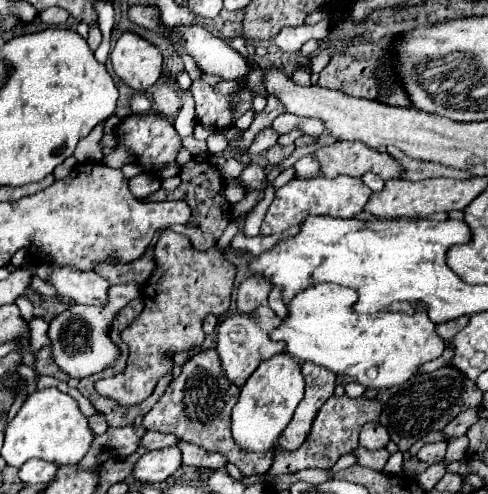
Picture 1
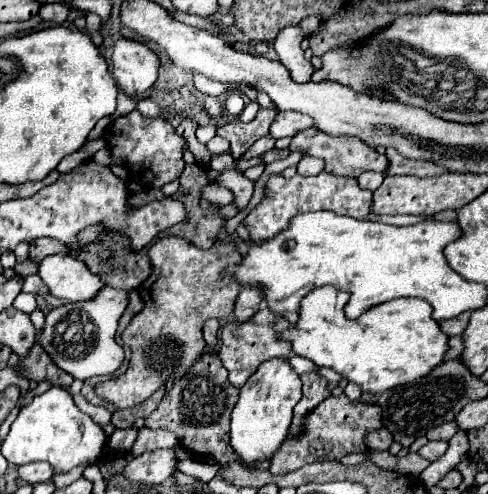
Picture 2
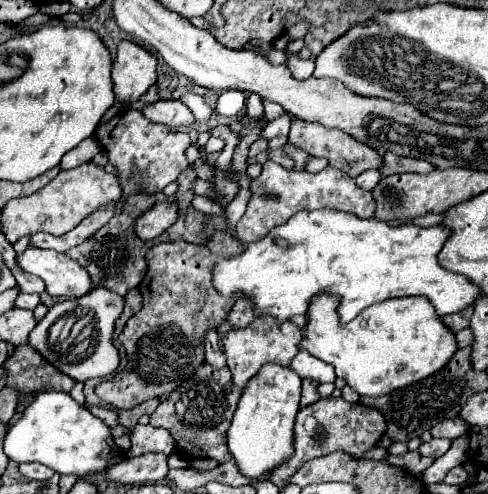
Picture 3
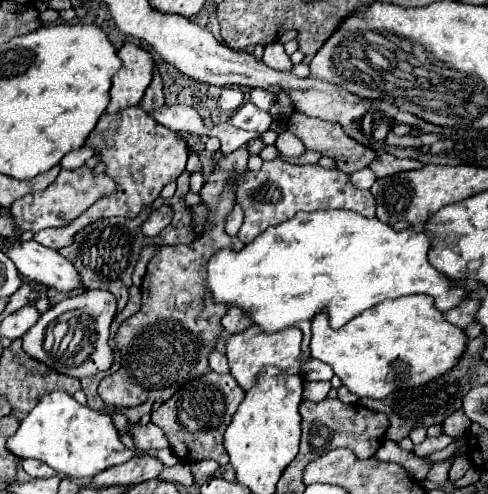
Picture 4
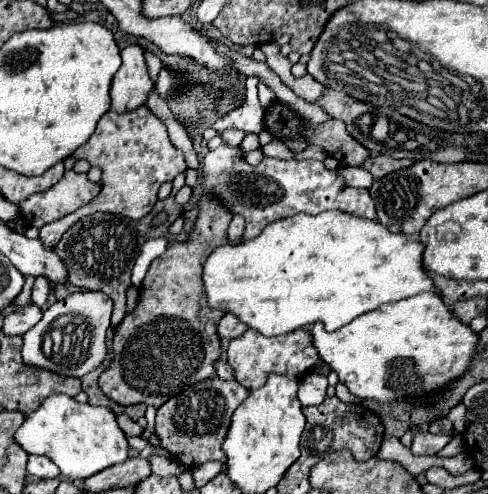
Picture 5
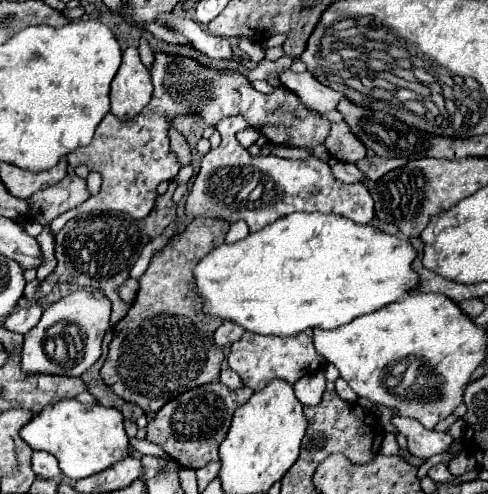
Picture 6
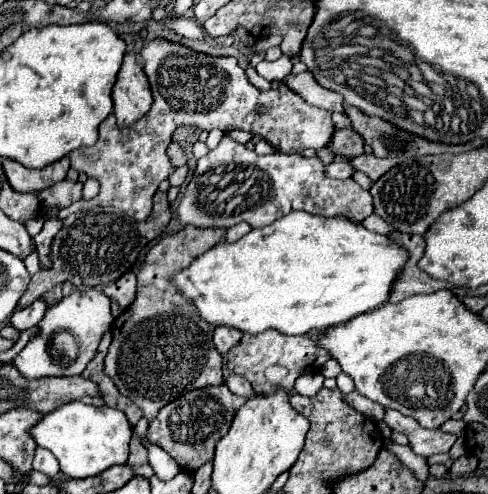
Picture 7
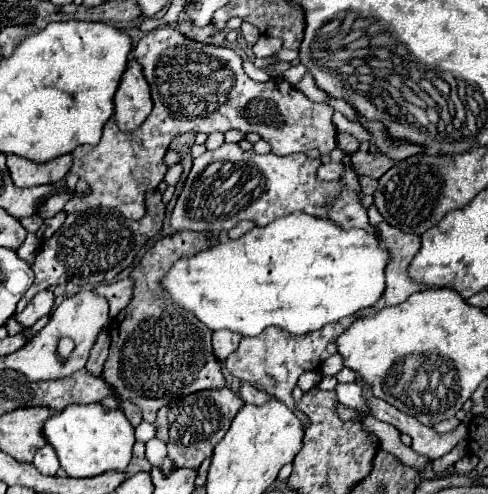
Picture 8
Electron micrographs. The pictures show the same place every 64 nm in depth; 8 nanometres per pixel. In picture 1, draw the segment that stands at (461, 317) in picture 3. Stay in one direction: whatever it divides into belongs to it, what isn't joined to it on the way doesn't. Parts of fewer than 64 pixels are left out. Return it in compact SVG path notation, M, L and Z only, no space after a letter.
M464 316L464 318L456 318L456 320L452 320L452 322L444 322L444 324L440 324L440 326L436 326L436 334L442 338L442 340L452 340L452 336L454 334L458 334L464 326L468 324L468 318Z

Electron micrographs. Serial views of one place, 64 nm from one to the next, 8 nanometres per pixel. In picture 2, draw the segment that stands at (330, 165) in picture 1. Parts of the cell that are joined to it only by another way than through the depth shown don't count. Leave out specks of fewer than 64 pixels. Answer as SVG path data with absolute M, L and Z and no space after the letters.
M308 128L304 132L298 132L294 138L292 138L292 144L290 144L290 150L300 150L308 156L314 156L314 158L322 158L326 162L324 166L324 172L328 174L338 174L338 176L360 176L362 172L366 170L374 170L374 172L380 172L380 174L386 174L388 170L388 158L384 154L378 154L374 148L368 148L368 144L364 144L362 140L356 140L356 138L346 138L346 136L326 136L322 130L318 128Z

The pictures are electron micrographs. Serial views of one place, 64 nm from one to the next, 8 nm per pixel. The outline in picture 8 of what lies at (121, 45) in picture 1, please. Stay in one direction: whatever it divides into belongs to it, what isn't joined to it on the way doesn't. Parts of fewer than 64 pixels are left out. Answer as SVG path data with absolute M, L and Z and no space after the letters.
M130 58L114 96L114 118L122 132L132 132L144 122L150 112L152 98L148 82L136 58Z

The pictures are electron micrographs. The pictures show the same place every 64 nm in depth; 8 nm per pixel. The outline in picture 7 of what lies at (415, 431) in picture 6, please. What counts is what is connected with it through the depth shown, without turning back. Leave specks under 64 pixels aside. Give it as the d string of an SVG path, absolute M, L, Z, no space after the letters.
M390 408L384 414L384 422L392 430L398 430L398 432L406 434L408 440L410 440L410 448L418 456L424 456L424 458L440 454L440 452L448 452L452 448L452 444L456 442L454 434L446 434L442 430L422 428L414 418L406 418L404 414L400 414L396 410L390 410Z

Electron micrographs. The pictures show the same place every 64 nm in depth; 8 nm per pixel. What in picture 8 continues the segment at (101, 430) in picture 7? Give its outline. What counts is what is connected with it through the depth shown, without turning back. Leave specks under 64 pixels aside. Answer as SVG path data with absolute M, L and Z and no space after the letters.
M72 404L64 408L46 420L42 436L46 444L54 448L60 460L60 468L70 478L90 478L108 470L124 472L136 442L134 428L126 420L124 412L108 410L102 404Z

